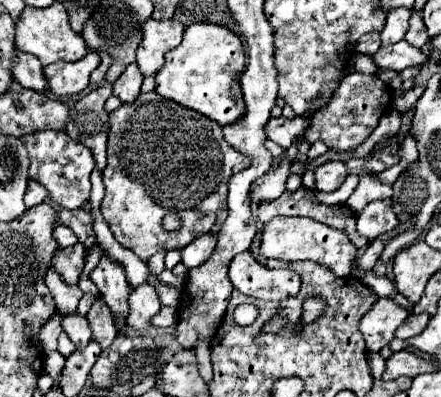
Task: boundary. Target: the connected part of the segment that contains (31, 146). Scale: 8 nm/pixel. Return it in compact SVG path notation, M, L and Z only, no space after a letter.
M40 130L40 132L24 136L22 140L30 154L30 178L38 180L50 192L50 198L58 206L76 210L84 202L88 202L90 174L96 164L94 164L92 152L86 146L68 138L64 130Z

